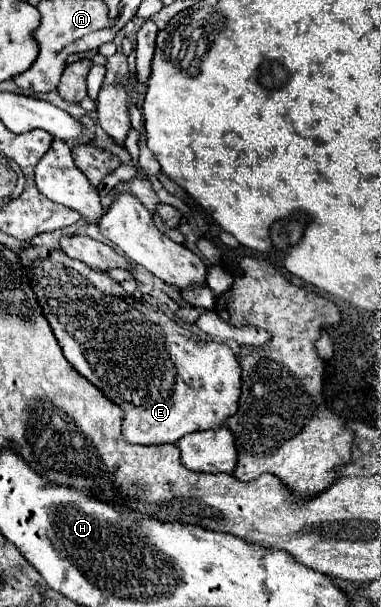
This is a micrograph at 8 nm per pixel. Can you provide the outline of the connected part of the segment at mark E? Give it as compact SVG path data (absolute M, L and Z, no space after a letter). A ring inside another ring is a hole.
M30 246L18 252L18 260L64 358L78 374L124 410L124 440L132 444L174 444L190 432L218 428L224 424L224 418L234 414L240 398L240 364L226 344L204 342L192 332L182 330L182 326L172 322L164 312L126 294L120 282L112 280L106 272L72 260L62 254L62 250Z

